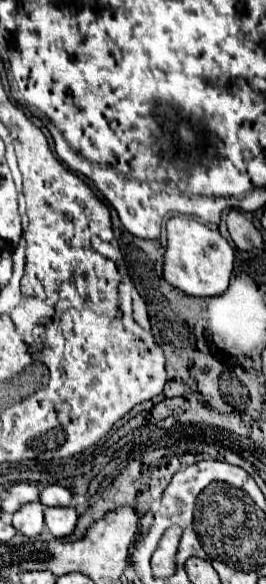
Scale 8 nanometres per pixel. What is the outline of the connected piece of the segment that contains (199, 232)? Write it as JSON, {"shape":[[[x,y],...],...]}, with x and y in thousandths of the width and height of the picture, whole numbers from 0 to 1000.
{"shape":[[[658,370],[628,380],[628,432],[620,432],[620,479],[718,507],[823,507],[861,490],[876,462],[876,425],[853,411],[733,373]]]}

